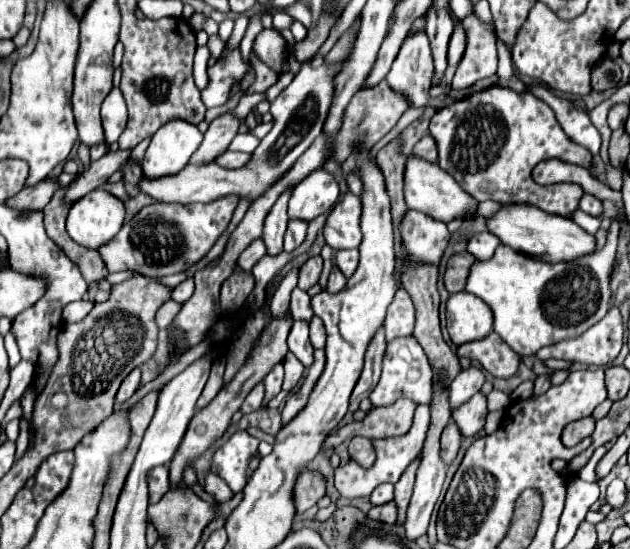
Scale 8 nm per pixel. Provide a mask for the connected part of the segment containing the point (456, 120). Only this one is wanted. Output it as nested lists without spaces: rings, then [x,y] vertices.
[[[489,88],[483,92],[477,92],[471,98],[463,98],[439,112],[435,112],[431,126],[431,136],[437,140],[439,148],[439,166],[449,172],[461,188],[473,196],[475,200],[495,200],[499,204],[505,202],[517,202],[517,200],[529,200],[533,196],[533,178],[531,170],[550,158],[558,158],[571,164],[577,164],[591,170],[593,168],[593,156],[579,144],[567,138],[563,128],[559,126],[557,118],[553,116],[553,110],[533,94],[517,94],[507,88]]]

